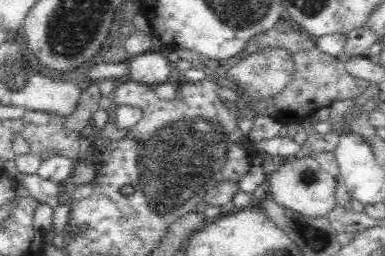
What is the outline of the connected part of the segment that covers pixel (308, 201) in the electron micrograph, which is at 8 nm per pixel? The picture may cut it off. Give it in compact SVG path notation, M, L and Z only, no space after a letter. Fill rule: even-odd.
M303 155L302 158L292 157L278 161L277 170L268 176L265 188L279 205L285 205L309 217L323 217L337 201L335 185L337 185L335 177L323 170L315 159Z

